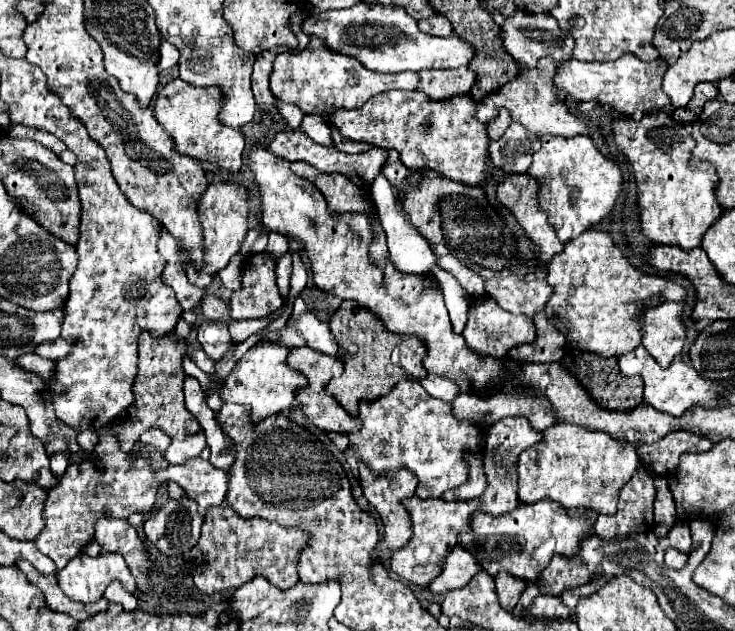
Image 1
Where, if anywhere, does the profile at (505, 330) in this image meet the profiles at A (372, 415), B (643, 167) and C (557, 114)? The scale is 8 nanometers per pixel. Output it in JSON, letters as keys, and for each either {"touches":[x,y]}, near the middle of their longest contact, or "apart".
{"A":"apart","B":"apart","C":"apart"}

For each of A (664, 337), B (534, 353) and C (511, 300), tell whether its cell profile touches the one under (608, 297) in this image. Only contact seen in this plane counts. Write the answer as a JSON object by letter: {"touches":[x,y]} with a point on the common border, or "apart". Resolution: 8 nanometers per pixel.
{"A":{"touches":[652,308]},"B":{"touches":[554,325]},"C":{"touches":[551,295]}}

